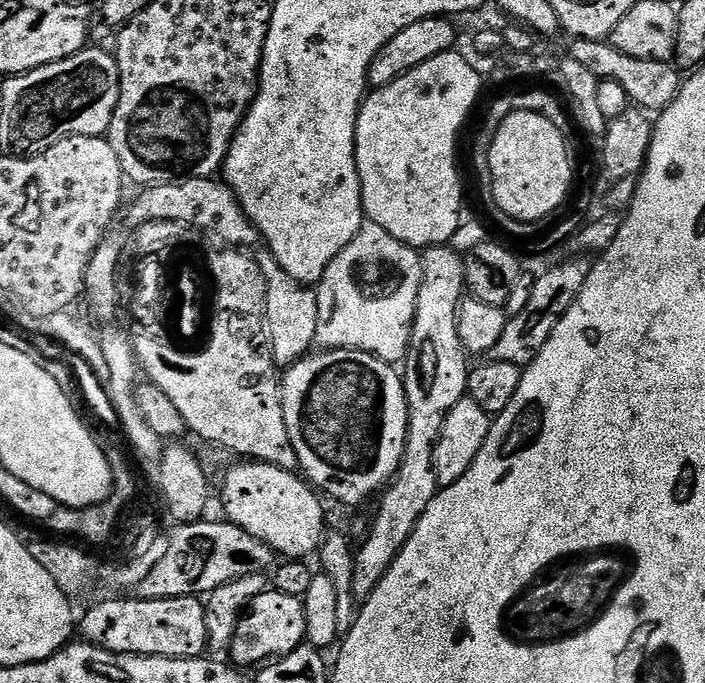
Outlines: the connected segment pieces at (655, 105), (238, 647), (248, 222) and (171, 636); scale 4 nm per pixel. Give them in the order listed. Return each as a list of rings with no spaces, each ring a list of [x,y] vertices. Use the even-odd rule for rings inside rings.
[[[573,39],[571,43],[568,54],[572,60],[580,62],[601,80],[618,82],[626,90],[629,101],[645,111],[663,111],[676,100],[680,92],[681,73],[669,61],[632,58],[630,55],[622,54],[611,43],[601,40]]]
[[[266,590],[255,596],[240,615],[240,621],[234,630],[230,660],[236,666],[260,666],[275,657],[285,656],[290,650],[300,647],[305,640],[306,610],[303,599],[275,590]]]
[[[177,178],[162,184],[154,184],[143,189],[144,192],[136,200],[136,205],[128,212],[128,220],[132,226],[142,225],[150,220],[179,220],[181,224],[193,229],[208,229],[219,239],[232,246],[244,244],[260,244],[262,237],[256,229],[256,223],[244,212],[240,199],[232,193],[232,189],[223,182],[212,178],[194,180]]]
[[[175,596],[174,598],[166,598],[165,600],[153,600],[151,598],[139,598],[140,600],[104,600],[101,604],[96,604],[84,616],[84,621],[79,621],[78,632],[80,632],[85,641],[96,645],[98,648],[105,648],[111,652],[129,652],[135,656],[169,656],[170,658],[178,658],[179,660],[190,660],[200,658],[205,655],[208,648],[208,635],[206,634],[206,610],[204,609],[205,601],[200,596]]]

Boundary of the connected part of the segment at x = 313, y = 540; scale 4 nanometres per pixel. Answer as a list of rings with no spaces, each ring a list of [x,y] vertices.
[[[236,462],[232,469],[224,476],[224,485],[220,488],[220,500],[224,503],[224,512],[229,521],[233,524],[239,524],[240,527],[245,528],[250,534],[254,534],[259,540],[263,540],[265,544],[272,547],[273,553],[279,554],[284,558],[308,558],[308,555],[315,553],[319,549],[325,535],[326,527],[324,528],[324,508],[320,505],[321,497],[317,495],[311,484],[305,482],[296,472],[287,472],[280,469],[276,465],[259,463],[259,462]]]

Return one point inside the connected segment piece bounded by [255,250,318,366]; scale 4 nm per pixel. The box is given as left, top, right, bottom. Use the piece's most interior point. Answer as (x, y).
(291, 309)

